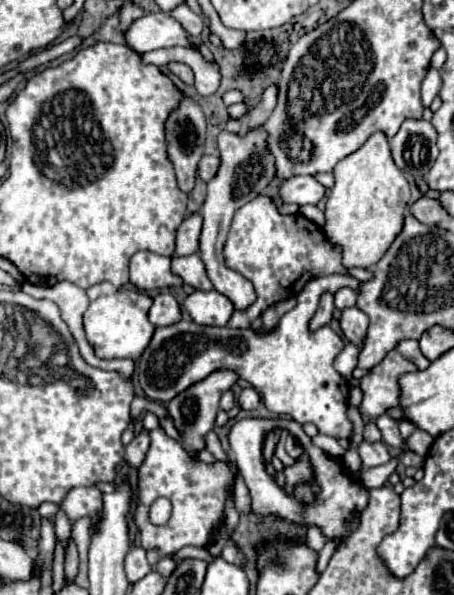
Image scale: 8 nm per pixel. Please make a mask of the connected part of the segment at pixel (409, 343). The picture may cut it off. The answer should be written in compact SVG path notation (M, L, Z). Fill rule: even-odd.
M402 340L402 342L396 346L396 350L398 350L404 358L412 360L412 362L418 366L418 370L426 370L426 368L430 366L430 360L420 352L418 340Z

